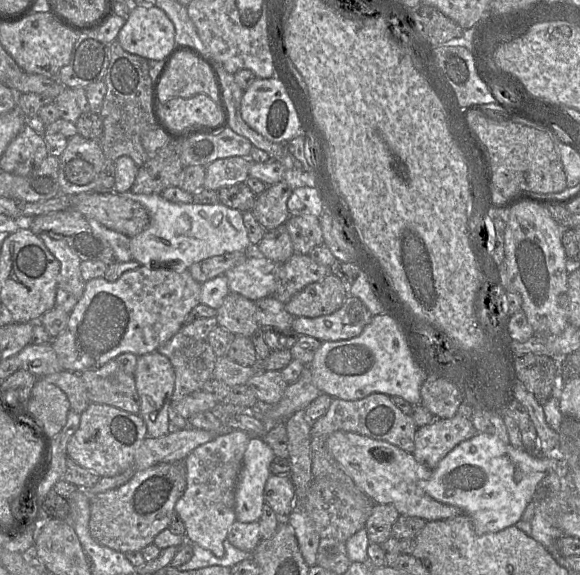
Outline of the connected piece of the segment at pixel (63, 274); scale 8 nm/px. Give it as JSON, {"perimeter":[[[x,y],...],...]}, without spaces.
{"perimeter":[[[42,233],[38,236],[61,264],[59,288],[63,288],[80,300],[86,286],[86,281],[81,273],[81,259],[66,241],[56,239],[48,233]]]}

